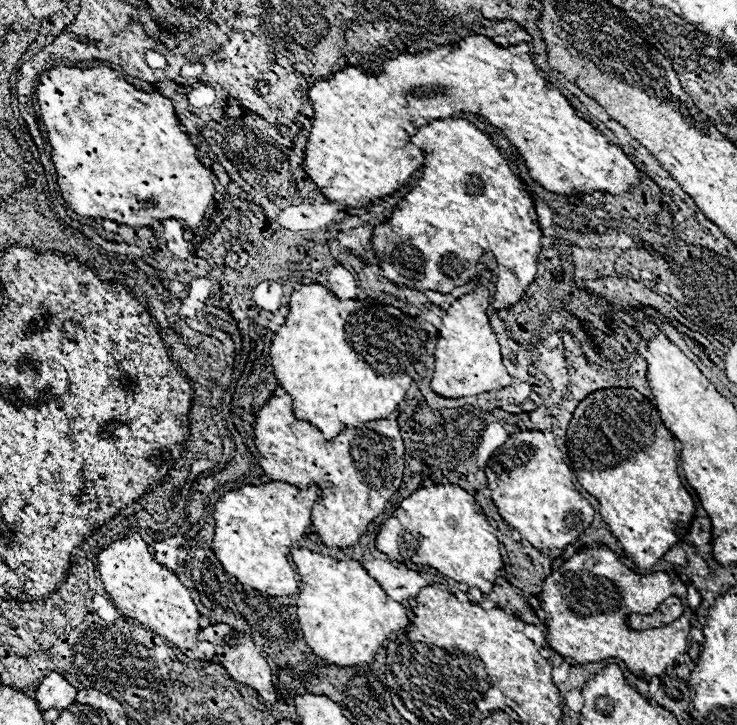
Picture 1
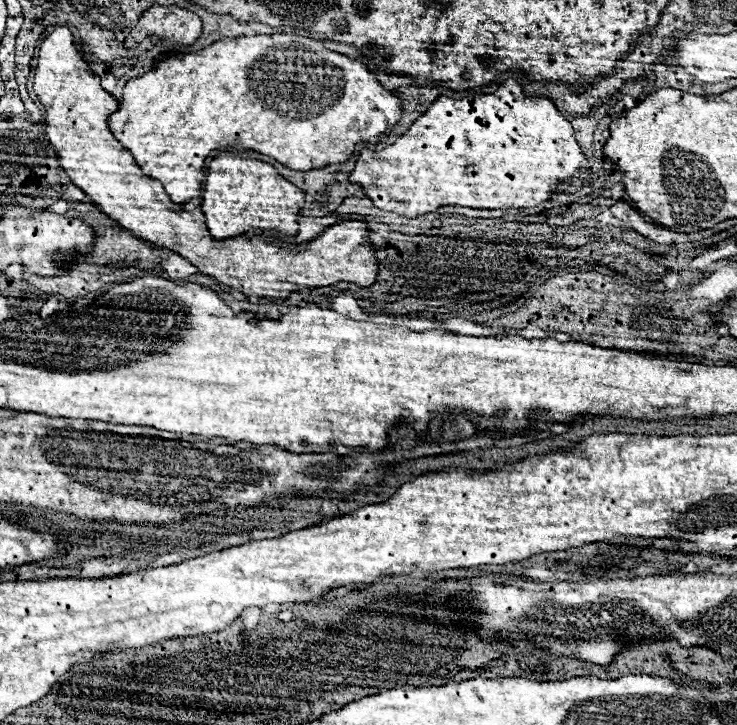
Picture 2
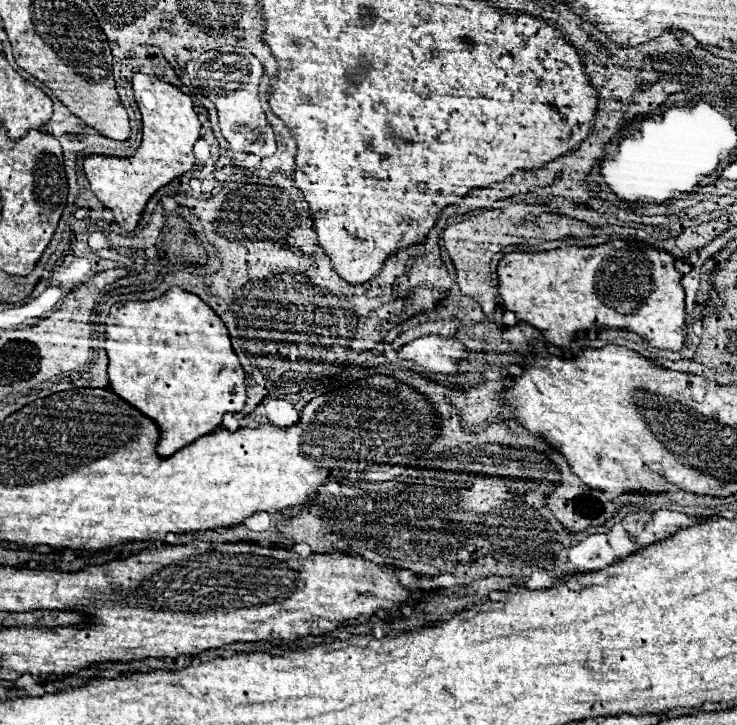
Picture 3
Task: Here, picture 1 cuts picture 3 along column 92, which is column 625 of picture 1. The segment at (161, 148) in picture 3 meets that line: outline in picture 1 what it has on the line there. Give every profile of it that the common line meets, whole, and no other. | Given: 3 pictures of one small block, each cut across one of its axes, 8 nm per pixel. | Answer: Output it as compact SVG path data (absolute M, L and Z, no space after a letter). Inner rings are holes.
M468 36L452 46L438 46L416 56L408 52L400 54L398 58L386 60L378 72L364 72L362 68L350 66L336 72L330 80L316 82L308 90L308 98L314 108L314 118L304 146L302 168L318 186L320 194L350 208L366 208L374 198L398 192L424 162L422 150L410 142L416 130L428 120L442 120L462 112L480 114L492 126L500 128L526 160L530 176L550 192L568 198L578 198L582 192L608 192L616 196L642 184L638 168L620 146L612 144L600 130L582 120L570 102L540 76L526 42L502 48L486 36Z

